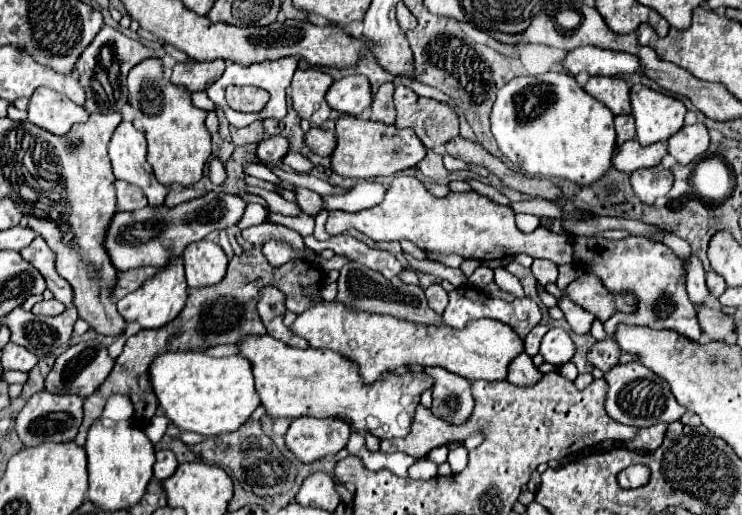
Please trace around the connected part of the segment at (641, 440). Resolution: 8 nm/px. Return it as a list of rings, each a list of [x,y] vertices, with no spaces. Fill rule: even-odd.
[[[664,422],[644,428],[644,430],[640,430],[640,434],[636,434],[634,440],[628,442],[628,448],[636,450],[636,452],[644,452],[644,454],[656,452],[662,446],[666,430],[668,430],[668,424],[664,424]]]

